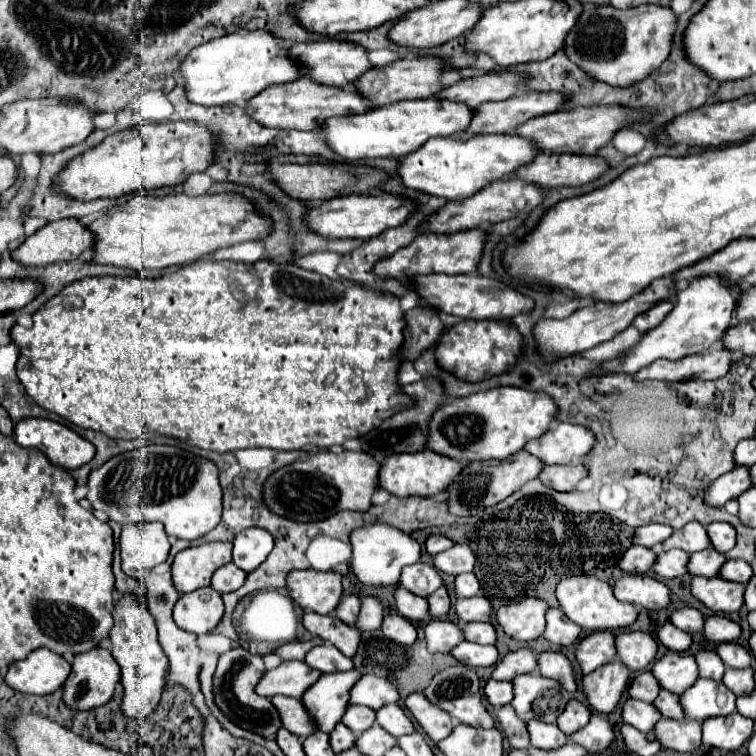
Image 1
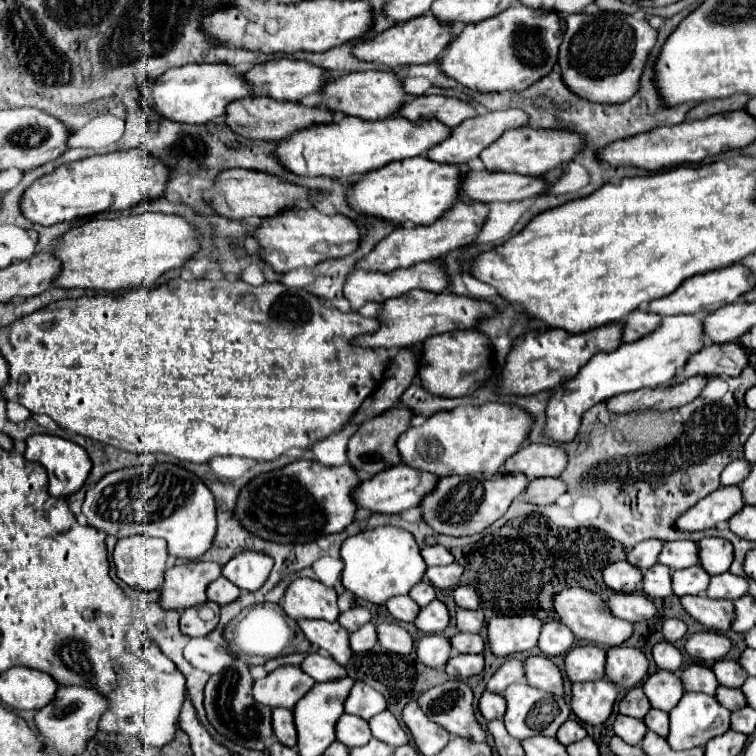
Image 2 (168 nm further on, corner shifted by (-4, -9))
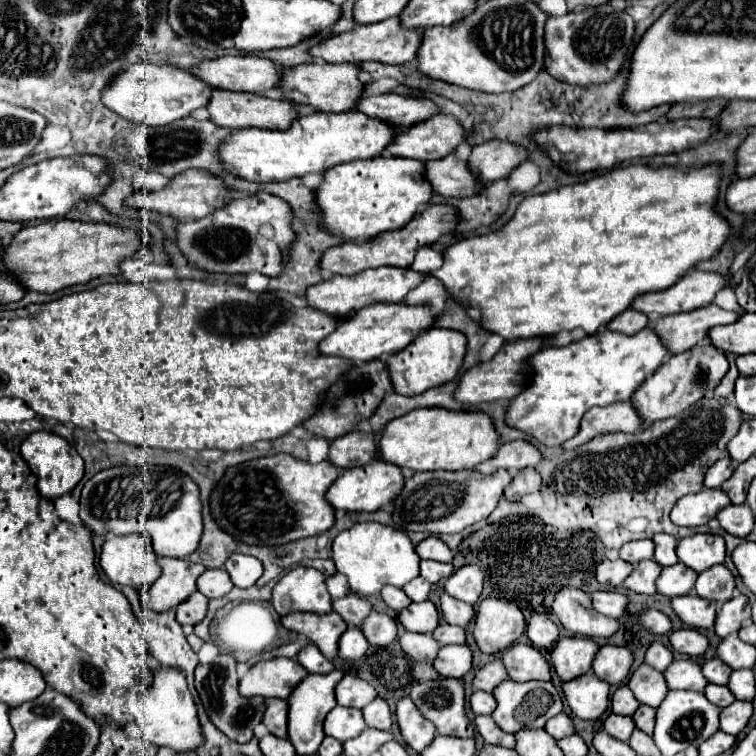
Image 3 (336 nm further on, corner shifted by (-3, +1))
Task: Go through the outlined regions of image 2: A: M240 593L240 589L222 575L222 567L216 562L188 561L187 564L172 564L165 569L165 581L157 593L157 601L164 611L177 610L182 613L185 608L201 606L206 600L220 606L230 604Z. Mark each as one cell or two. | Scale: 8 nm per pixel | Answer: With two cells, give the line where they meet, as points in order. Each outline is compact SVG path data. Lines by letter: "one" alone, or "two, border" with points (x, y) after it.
A: two, border (221, 575), (216, 577), (205, 588), (205, 597), (207, 599)

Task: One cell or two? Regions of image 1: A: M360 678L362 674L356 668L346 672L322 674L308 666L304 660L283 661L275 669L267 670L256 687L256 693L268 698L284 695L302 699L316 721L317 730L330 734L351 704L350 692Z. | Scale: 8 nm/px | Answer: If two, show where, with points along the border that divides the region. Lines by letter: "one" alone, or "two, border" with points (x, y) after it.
A: two, border (323, 674), (311, 686), (301, 698)

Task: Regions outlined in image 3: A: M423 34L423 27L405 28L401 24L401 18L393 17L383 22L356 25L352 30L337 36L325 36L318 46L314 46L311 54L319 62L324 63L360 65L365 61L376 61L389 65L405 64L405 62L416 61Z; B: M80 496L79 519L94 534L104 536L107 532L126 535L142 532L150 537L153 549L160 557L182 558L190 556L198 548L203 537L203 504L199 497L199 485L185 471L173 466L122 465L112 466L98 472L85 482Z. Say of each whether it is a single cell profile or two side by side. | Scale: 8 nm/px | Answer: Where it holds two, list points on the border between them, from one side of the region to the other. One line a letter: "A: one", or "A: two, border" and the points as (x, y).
A: one
B: one

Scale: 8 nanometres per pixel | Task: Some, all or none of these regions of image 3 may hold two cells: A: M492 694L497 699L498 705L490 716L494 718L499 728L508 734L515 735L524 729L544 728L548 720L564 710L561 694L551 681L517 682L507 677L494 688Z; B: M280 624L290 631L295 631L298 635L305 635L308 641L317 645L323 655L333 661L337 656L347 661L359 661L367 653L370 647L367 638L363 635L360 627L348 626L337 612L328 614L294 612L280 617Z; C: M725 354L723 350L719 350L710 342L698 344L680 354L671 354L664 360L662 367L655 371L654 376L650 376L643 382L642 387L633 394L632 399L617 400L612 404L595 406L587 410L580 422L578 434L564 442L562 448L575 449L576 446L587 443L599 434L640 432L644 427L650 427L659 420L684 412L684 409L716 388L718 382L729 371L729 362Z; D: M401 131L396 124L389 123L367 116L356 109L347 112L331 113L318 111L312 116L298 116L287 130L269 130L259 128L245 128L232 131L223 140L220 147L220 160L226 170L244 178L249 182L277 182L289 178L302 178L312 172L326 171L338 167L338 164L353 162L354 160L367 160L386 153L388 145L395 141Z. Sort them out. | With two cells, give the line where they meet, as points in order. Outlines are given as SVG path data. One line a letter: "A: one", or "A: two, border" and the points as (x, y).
A: one
B: two, border (348, 626), (338, 639), (338, 655)
C: two, border (632, 399), (632, 404), (642, 418), (643, 427)
D: one

